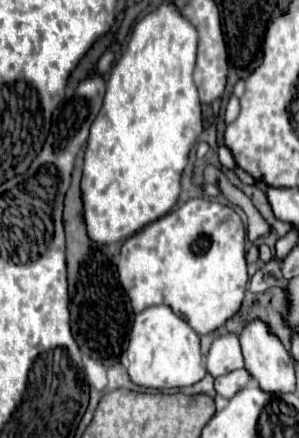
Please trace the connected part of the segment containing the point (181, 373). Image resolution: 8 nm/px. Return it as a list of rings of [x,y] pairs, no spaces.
[[[151,306],[135,316],[131,340],[129,340],[129,376],[133,384],[155,390],[183,388],[197,384],[207,372],[201,366],[201,350],[199,336],[191,330],[191,326],[173,314],[167,306]]]

